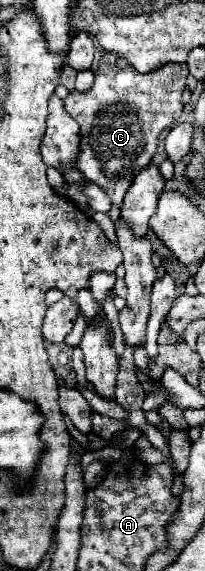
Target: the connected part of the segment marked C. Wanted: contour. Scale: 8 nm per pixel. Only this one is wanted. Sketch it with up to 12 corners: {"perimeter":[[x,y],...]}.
{"perimeter":[[106,53],[88,93],[76,169],[122,205],[182,115],[188,67],[138,73]]}

